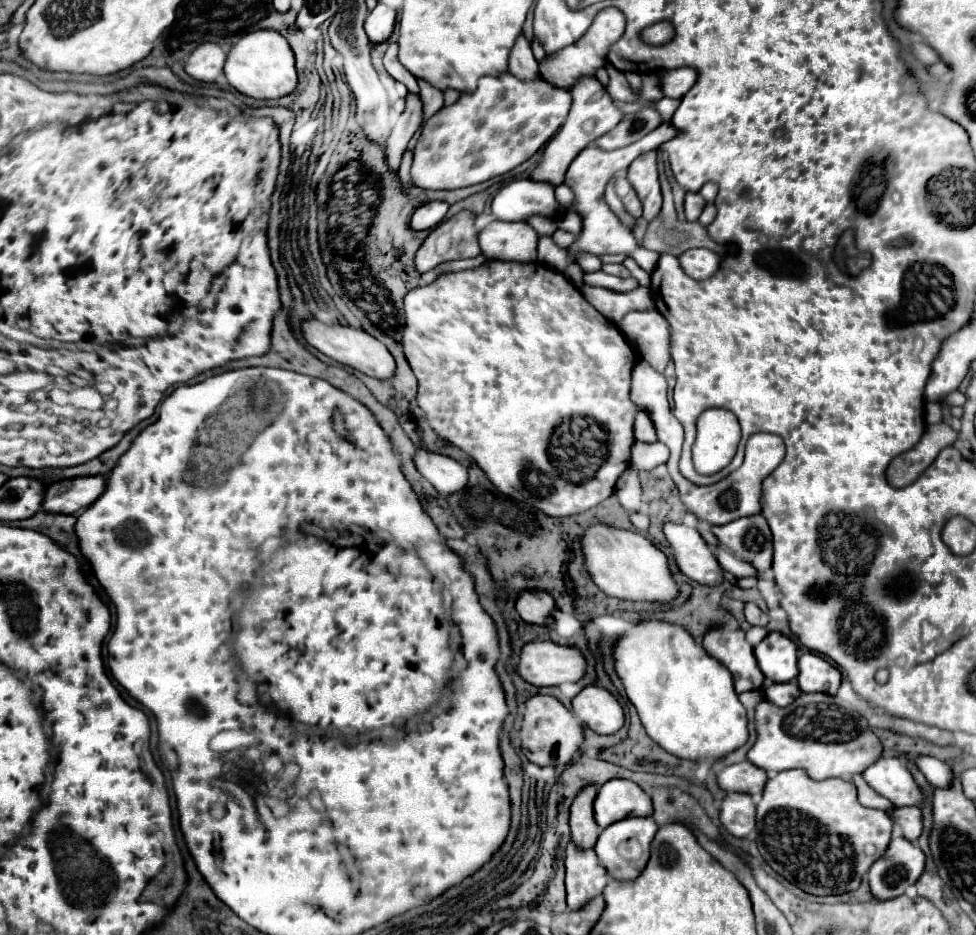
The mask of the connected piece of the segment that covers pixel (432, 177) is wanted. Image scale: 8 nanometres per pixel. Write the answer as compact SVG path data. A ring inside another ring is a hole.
M508 72L498 78L485 77L478 80L480 83L473 94L462 94L456 104L442 108L436 116L432 116L426 122L414 148L414 162L412 162L414 186L424 190L456 190L504 174L522 164L524 160L528 160L534 152L538 152L564 124L572 104L570 92L552 86L542 78L534 82L522 82Z

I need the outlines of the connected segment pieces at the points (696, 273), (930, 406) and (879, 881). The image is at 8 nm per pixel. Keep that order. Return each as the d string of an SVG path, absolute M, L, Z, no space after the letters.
M692 248L686 254L682 254L678 260L680 260L680 266L684 268L684 272L694 280L710 278L720 266L718 254L714 254L712 250L706 250L706 248Z
M929 402L925 406L925 419L929 425L942 421L942 406L937 402Z
M894 838L884 854L868 872L868 884L874 900L892 900L902 896L924 872L924 852L906 838Z

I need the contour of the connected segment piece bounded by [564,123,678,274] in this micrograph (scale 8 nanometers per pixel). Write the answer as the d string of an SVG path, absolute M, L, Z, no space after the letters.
M663 123L652 132L646 134L644 138L640 138L638 142L626 146L626 148L620 148L620 150L612 150L612 152L606 152L606 150L600 150L600 148L586 148L582 150L574 160L572 160L572 166L568 166L568 174L564 178L564 184L568 188L572 188L572 192L576 194L576 202L574 202L574 210L582 216L584 220L584 228L582 228L582 234L578 236L578 240L568 248L570 256L574 258L576 252L590 252L590 254L596 254L596 256L602 256L602 254L618 254L618 252L624 252L628 256L632 256L640 268L644 268L648 274L654 272L654 266L658 262L658 256L656 252L652 250L644 250L638 246L638 242L634 240L632 236L632 230L626 228L620 218L608 208L606 200L604 200L604 188L608 184L608 180L618 172L618 170L624 170L628 168L628 164L638 158L640 154L644 152L650 152L650 150L656 150L662 142L671 140L678 134L678 131L669 123Z

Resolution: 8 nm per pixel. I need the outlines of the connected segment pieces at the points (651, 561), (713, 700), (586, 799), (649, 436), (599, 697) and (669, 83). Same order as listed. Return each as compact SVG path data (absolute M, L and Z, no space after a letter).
M592 524L580 538L586 570L594 584L608 596L648 602L668 602L676 598L678 586L668 570L668 558L640 532Z
M642 620L614 642L612 656L614 670L628 700L636 706L646 734L666 752L688 760L698 760L702 756L718 760L748 740L746 710L734 692L732 674L722 662L716 662L702 646L698 646L692 634L682 626L660 620Z
M588 784L582 792L574 798L570 806L570 828L572 828L572 842L580 848L592 848L596 844L598 834L602 832L594 820L594 798L598 788Z
M638 412L636 416L636 424L634 424L634 436L640 440L640 442L656 442L656 430L654 430L654 424L652 420L648 418L646 412Z
M586 686L572 698L574 714L596 734L614 734L624 724L624 712L618 700L600 686Z
M690 66L676 68L676 70L666 70L660 80L662 80L662 92L666 98L682 98L690 86L696 82L698 74Z

